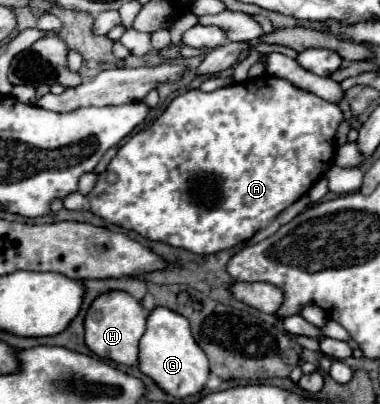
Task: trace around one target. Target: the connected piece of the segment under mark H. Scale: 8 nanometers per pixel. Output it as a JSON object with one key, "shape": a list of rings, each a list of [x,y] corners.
{"shape":[[[108,292],[98,296],[86,314],[86,346],[100,358],[110,358],[122,366],[138,366],[138,342],[146,328],[148,312],[126,292]]]}

